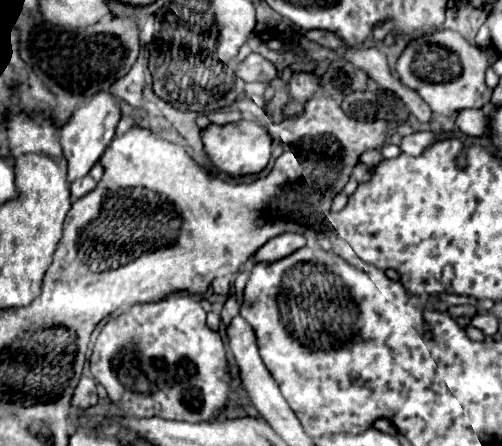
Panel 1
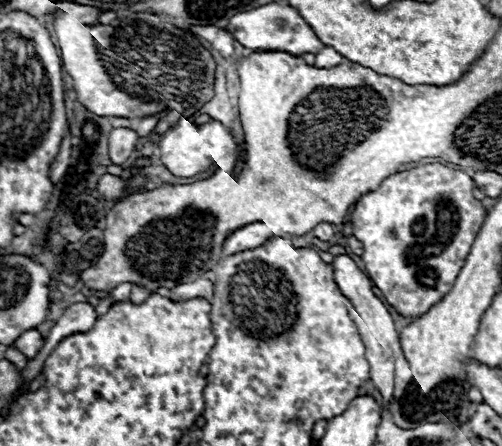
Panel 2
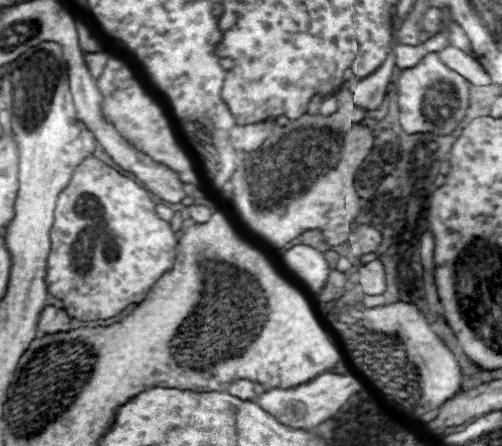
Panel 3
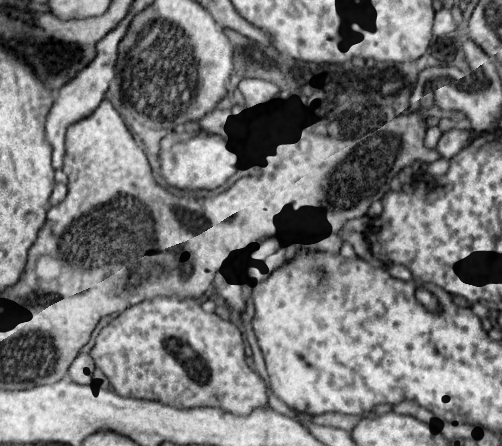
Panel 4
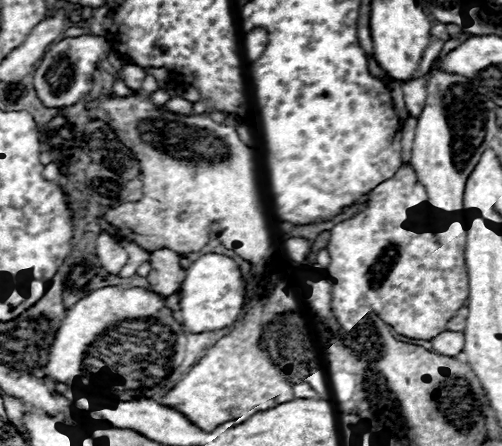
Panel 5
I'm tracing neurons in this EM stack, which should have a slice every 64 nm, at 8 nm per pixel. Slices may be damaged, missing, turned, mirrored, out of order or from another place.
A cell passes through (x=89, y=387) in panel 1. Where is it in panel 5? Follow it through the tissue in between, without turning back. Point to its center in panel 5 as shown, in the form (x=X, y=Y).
(x=450, y=343)

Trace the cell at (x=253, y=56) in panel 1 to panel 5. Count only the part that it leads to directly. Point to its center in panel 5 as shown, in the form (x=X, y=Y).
(x=113, y=257)

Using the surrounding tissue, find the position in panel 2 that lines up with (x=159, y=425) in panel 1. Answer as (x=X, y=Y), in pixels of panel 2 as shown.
(x=469, y=266)

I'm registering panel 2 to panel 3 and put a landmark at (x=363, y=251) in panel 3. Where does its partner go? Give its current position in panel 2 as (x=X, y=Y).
(x=120, y=175)

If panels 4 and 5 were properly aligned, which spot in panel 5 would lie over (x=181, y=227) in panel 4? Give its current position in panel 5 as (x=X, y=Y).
(x=276, y=284)

